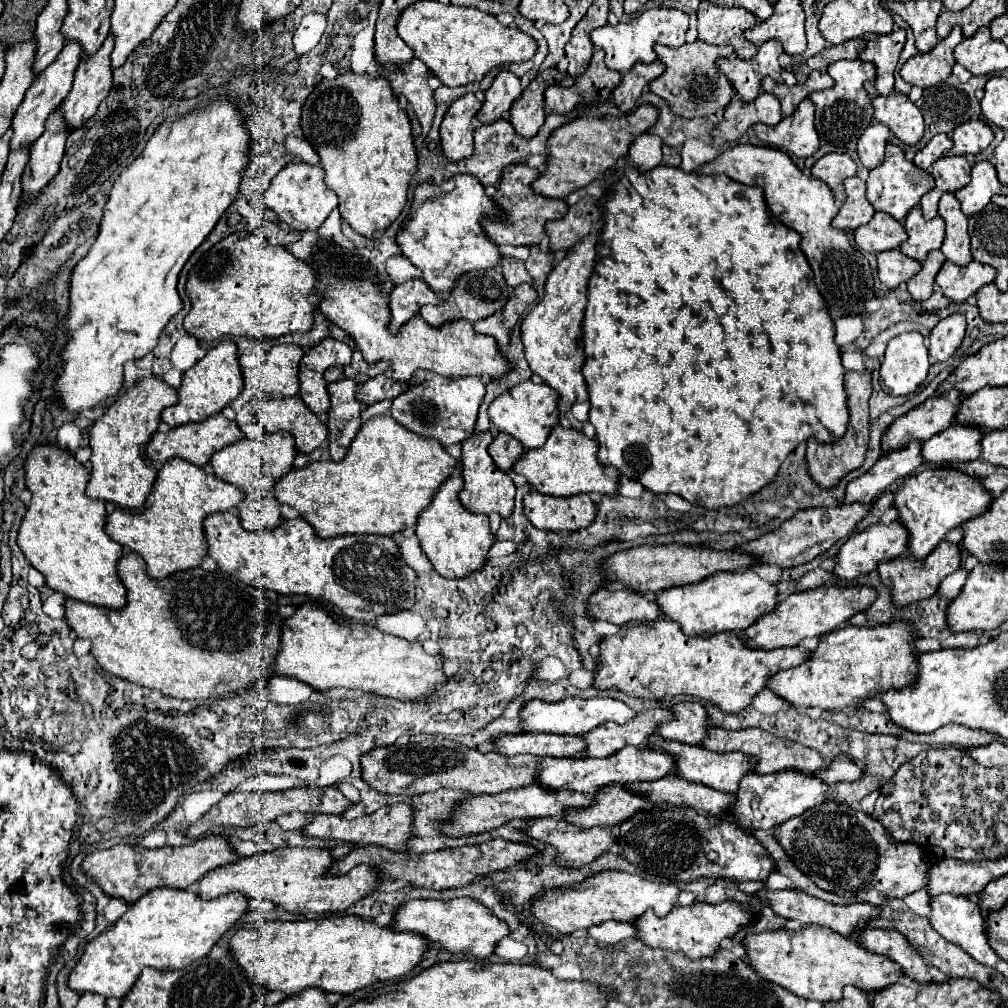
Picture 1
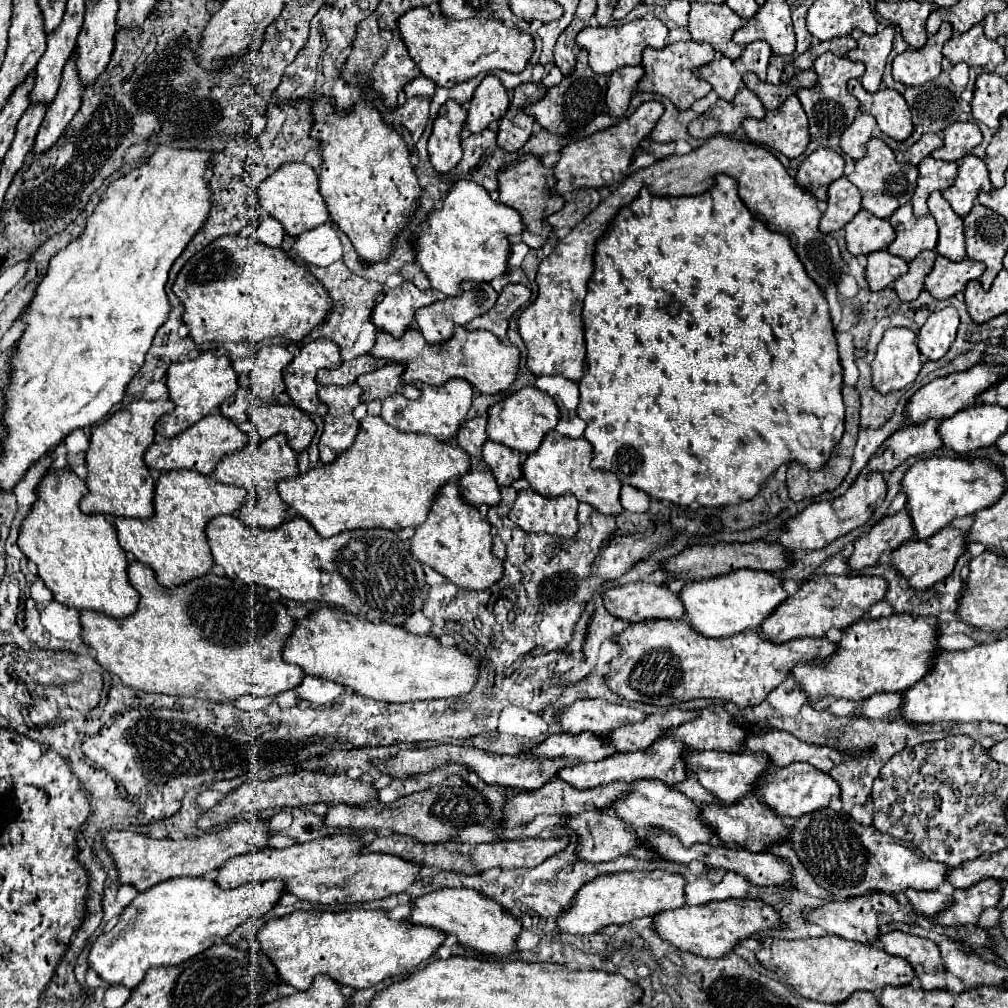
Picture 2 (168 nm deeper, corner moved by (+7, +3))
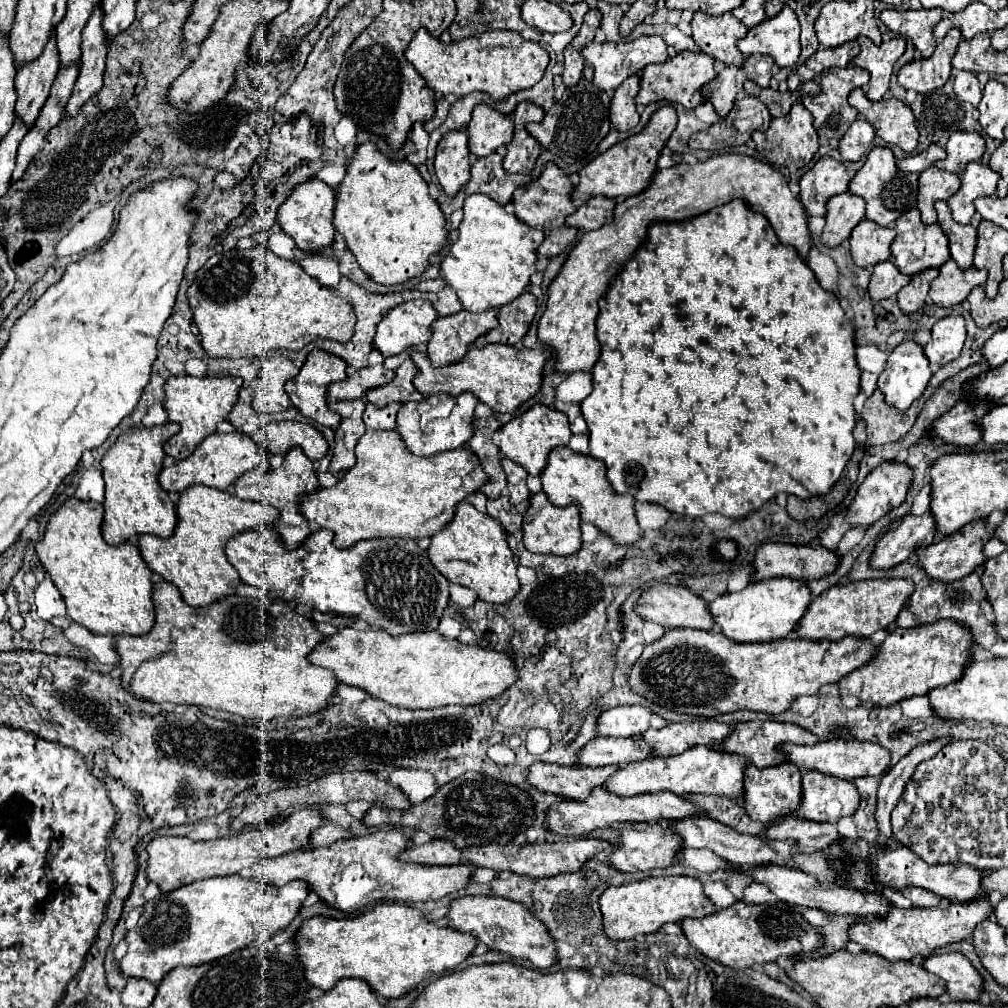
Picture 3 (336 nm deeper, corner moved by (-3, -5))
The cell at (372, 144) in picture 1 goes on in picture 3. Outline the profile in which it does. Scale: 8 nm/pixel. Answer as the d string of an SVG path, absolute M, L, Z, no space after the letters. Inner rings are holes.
M366 141L358 145L352 155L342 183L336 187L336 207L334 207L336 231L344 235L348 249L354 253L362 271L380 285L404 283L418 273L426 271L430 265L430 255L438 253L446 245L446 219L438 203L428 195L428 185L418 173L418 169L402 159L392 161L378 151L376 143Z

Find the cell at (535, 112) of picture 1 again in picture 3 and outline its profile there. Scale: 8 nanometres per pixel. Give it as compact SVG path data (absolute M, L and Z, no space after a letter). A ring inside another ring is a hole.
M522 101L512 119L514 119L514 139L508 143L508 153L504 157L504 169L508 173L530 173L534 167L536 157L540 155L540 145L538 141L534 141L534 137L530 137L530 133L526 133L526 107L528 103Z

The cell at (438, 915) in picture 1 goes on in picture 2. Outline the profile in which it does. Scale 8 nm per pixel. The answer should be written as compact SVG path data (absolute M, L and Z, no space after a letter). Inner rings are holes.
M438 889L428 895L422 895L414 901L414 909L410 915L412 923L440 927L440 931L448 935L456 935L460 945L472 947L482 953L490 953L496 957L508 957L516 951L516 939L522 931L522 923L508 913L500 903L494 899L474 891L474 889Z

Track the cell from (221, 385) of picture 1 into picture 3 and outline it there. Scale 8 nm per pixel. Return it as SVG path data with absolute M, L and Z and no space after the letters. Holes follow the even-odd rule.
M178 375L170 377L164 385L166 399L164 407L170 421L180 423L180 431L166 441L164 451L174 459L186 459L196 445L210 433L216 431L216 425L228 417L234 403L238 401L238 393L242 387L240 377L232 375L218 375L218 377L192 377L192 375Z

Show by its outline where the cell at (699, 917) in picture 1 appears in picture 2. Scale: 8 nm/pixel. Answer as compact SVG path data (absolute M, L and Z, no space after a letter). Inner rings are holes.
M726 899L712 901L700 907L684 905L674 911L664 911L654 917L656 931L668 943L690 951L702 957L724 957L728 955L742 939L748 939L760 931L770 931L782 927L780 913L766 905L762 899Z

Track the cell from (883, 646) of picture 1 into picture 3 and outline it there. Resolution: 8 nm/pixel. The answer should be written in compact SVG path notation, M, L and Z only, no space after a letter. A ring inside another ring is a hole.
M936 621L934 625L918 625L912 629L892 629L876 647L876 655L866 665L842 677L838 685L840 697L854 695L862 703L888 707L914 695L926 695L934 687L960 679L968 663L972 635L956 621Z

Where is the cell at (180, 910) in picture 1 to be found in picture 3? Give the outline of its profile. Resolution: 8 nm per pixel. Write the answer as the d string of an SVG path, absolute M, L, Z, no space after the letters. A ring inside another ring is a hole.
M240 875L202 879L158 895L154 901L144 903L138 925L126 933L128 953L120 961L120 971L124 977L146 979L158 985L178 965L204 965L246 947L256 937L272 937L298 915L306 895L308 887L304 881L276 887Z

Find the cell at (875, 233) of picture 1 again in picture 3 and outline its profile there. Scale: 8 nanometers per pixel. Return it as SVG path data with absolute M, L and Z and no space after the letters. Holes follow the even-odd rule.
M862 219L850 235L850 253L856 265L868 267L890 259L890 245L896 233L892 227L880 227L870 219Z

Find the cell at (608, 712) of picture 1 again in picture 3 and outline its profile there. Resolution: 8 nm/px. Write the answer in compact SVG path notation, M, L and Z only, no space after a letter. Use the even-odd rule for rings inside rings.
M612 707L600 713L596 733L604 737L640 737L648 729L662 729L666 721L646 707Z

